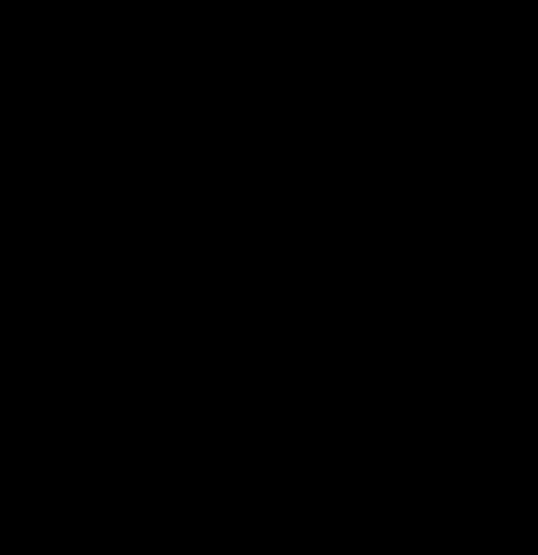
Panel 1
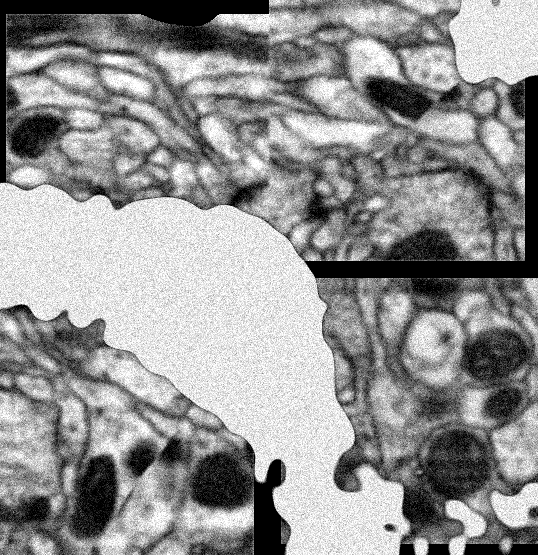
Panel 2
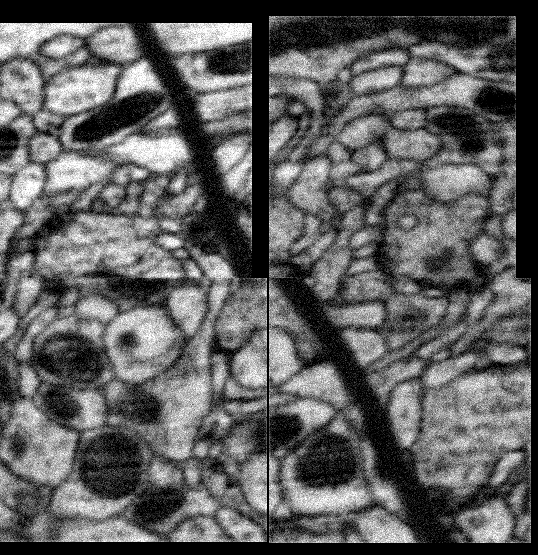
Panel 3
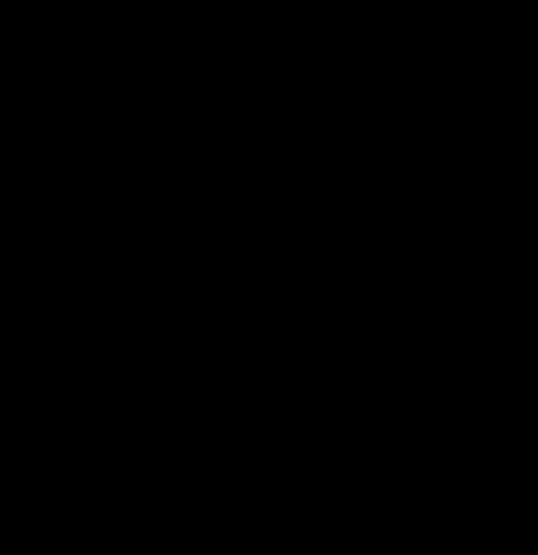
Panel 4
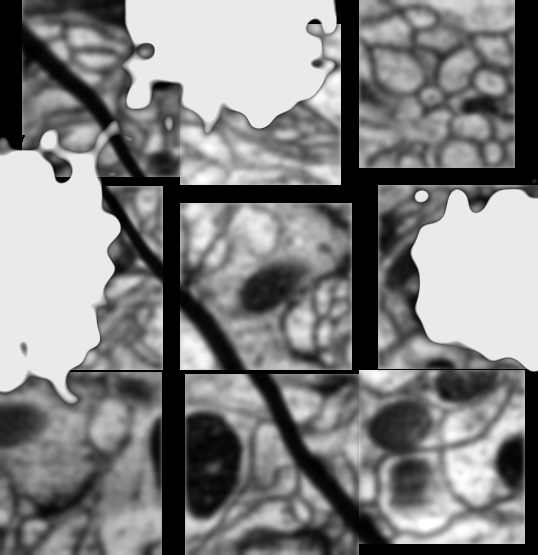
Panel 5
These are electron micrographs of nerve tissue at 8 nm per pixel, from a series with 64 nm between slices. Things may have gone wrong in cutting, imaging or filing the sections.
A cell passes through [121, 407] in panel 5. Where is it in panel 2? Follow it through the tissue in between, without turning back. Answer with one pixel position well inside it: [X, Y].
[74, 423]

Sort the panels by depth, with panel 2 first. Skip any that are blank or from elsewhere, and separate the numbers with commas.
2, 3, 5

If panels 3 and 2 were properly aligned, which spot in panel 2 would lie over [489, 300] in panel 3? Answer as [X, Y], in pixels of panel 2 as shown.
[0, 320]

